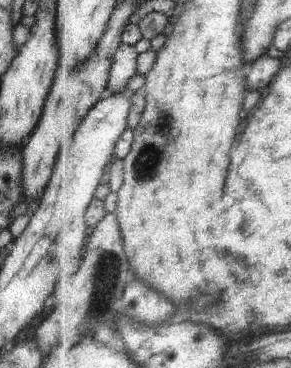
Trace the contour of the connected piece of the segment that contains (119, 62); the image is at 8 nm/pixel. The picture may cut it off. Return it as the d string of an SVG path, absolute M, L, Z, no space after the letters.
M123 43L119 48L111 72L110 89L114 88L115 94L124 93L126 95L132 93L126 86L138 74L139 58L140 55L136 46Z

